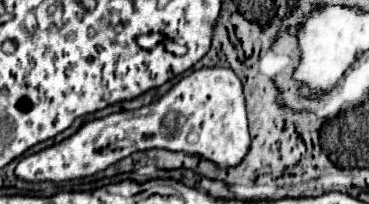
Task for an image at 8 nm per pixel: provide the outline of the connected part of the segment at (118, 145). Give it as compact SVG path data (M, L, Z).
M200 68L184 76L162 98L134 112L118 112L86 122L74 136L22 158L16 176L26 182L64 182L92 176L118 160L152 148L186 152L218 168L238 166L250 150L242 82L230 68Z

